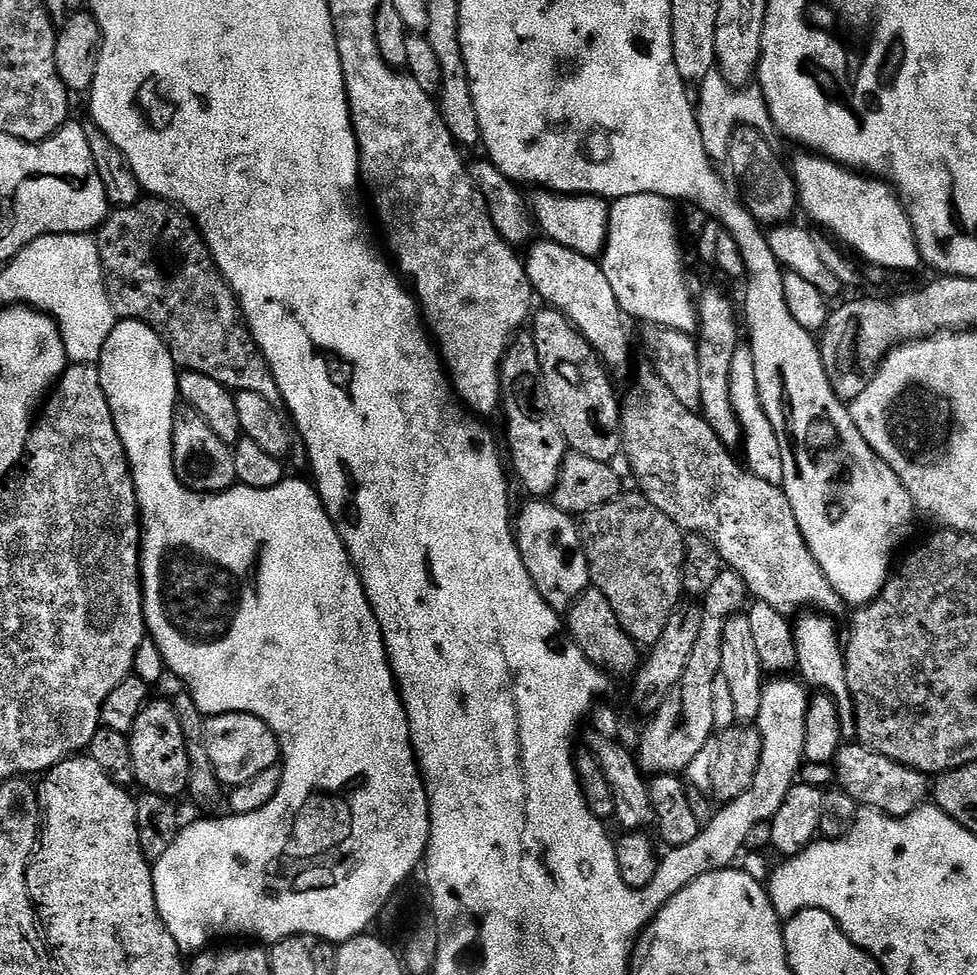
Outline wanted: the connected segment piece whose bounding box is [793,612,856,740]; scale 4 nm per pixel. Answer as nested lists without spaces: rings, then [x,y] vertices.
[[[810,612],[801,615],[795,621],[793,628],[798,655],[797,673],[805,685],[826,693],[835,702],[839,714],[840,735],[843,739],[850,740],[856,736],[856,711],[846,677],[844,644],[835,626],[829,620],[831,619],[825,615]]]

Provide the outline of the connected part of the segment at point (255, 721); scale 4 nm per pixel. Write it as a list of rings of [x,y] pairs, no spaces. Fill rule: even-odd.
[[[231,712],[221,716],[209,716],[204,722],[204,745],[210,758],[210,766],[214,766],[214,774],[221,785],[229,789],[236,788],[242,782],[250,782],[262,770],[277,767],[280,760],[278,738],[262,722],[262,718],[254,718],[254,714]]]

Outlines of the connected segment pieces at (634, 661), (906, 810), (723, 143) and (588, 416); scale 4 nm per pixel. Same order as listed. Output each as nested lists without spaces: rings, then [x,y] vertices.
[[[589,586],[568,609],[566,632],[572,643],[579,646],[582,654],[586,654],[588,661],[613,677],[631,677],[642,663],[641,649],[622,630],[614,610],[610,610],[610,602],[606,602],[606,594],[594,587]]]
[[[848,742],[836,753],[834,761],[839,791],[850,794],[857,805],[876,808],[885,816],[910,814],[930,796],[930,780],[923,772],[902,766],[859,742]]]
[[[718,70],[712,71],[701,80],[696,94],[696,121],[699,122],[699,134],[702,136],[702,146],[713,163],[727,163],[730,138],[738,127],[755,128],[768,141],[775,143],[778,138],[776,126],[769,113],[768,104],[759,85],[751,84],[737,88],[726,82]]]
[[[547,306],[541,307],[541,312],[537,311],[530,320],[530,331],[534,338],[534,346],[538,350],[538,362],[540,363],[540,380],[542,381],[542,392],[548,395],[547,407],[550,409],[551,415],[554,417],[557,424],[560,426],[560,432],[564,436],[564,441],[567,442],[569,449],[578,454],[586,454],[586,458],[594,458],[598,462],[612,462],[615,461],[615,456],[619,457],[622,452],[622,445],[620,442],[620,409],[622,407],[621,401],[616,401],[616,392],[612,389],[612,380],[609,369],[604,367],[604,362],[601,360],[599,354],[592,349],[590,342],[586,342],[586,338],[580,336],[580,332],[573,328],[571,322],[562,315],[561,312],[556,311],[555,308]]]

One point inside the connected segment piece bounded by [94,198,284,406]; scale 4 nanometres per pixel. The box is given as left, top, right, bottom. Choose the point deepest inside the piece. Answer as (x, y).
(157, 270)

